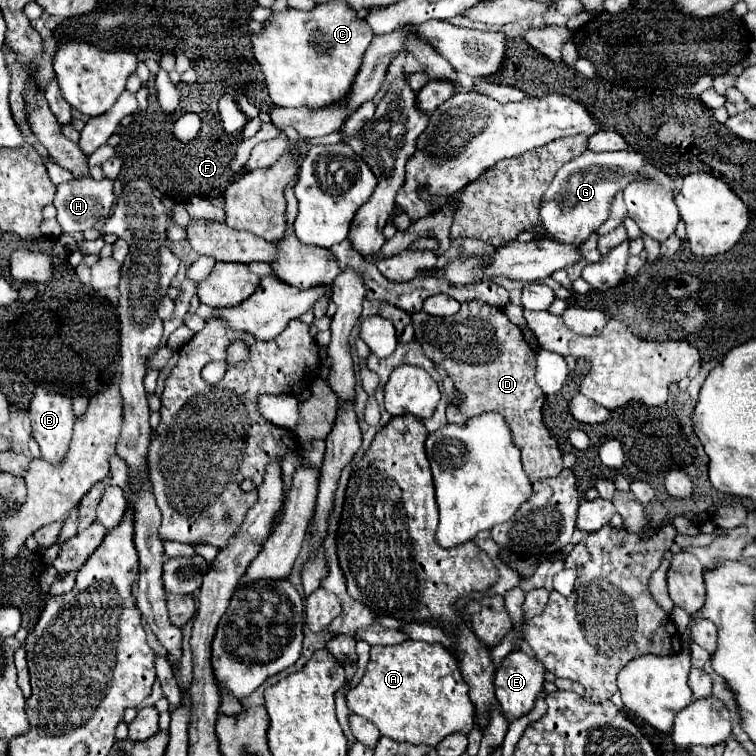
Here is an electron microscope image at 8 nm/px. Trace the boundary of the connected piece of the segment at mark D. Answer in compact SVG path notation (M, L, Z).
M473 300L461 304L461 310L449 318L437 318L429 316L427 312L415 312L413 316L415 324L415 338L423 346L423 352L427 358L431 358L437 366L441 366L455 382L455 390L465 396L465 402L459 406L447 408L447 420L451 424L467 424L467 420L483 414L483 412L499 412L505 422L509 424L513 432L513 442L521 450L521 464L525 474L531 482L553 478L561 472L561 452L557 448L555 438L543 424L543 402L545 394L535 382L535 350L525 342L523 332L505 316L501 308L489 306L485 302Z

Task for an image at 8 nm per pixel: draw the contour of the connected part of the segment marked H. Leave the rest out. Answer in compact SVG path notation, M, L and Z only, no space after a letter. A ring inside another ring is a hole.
M91 176L75 178L67 184L57 186L57 194L53 200L57 208L57 222L67 234L81 234L83 230L93 228L95 224L103 224L113 210L115 204L115 194L113 194L113 180L103 178L103 180L93 180Z

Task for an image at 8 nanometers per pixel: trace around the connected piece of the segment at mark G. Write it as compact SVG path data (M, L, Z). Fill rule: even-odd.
M583 152L575 160L567 162L563 168L559 168L555 180L547 188L543 200L541 200L541 226L547 230L549 238L555 238L559 242L583 242L593 234L607 218L609 208L615 196L627 188L635 178L639 178L639 172L643 166L651 164L651 160L641 152Z

